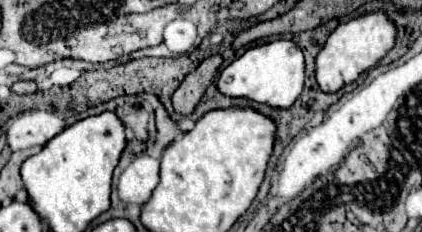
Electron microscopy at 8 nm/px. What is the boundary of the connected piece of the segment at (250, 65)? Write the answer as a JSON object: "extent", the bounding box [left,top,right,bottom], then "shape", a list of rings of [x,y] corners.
{"extent":[218,39,304,109],"shape":[[[278,39],[260,47],[250,47],[244,55],[232,61],[218,79],[218,91],[228,97],[250,99],[262,105],[288,109],[300,97],[304,87],[304,55],[294,41]]]}

